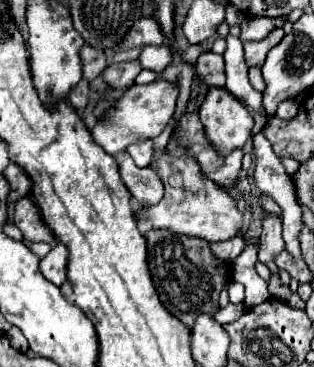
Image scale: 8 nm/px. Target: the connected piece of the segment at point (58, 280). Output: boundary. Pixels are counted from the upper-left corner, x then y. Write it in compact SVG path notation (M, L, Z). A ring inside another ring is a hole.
M56 244L40 260L40 270L42 270L44 278L48 278L52 284L60 286L66 280L66 264L68 264L68 248L64 244Z

